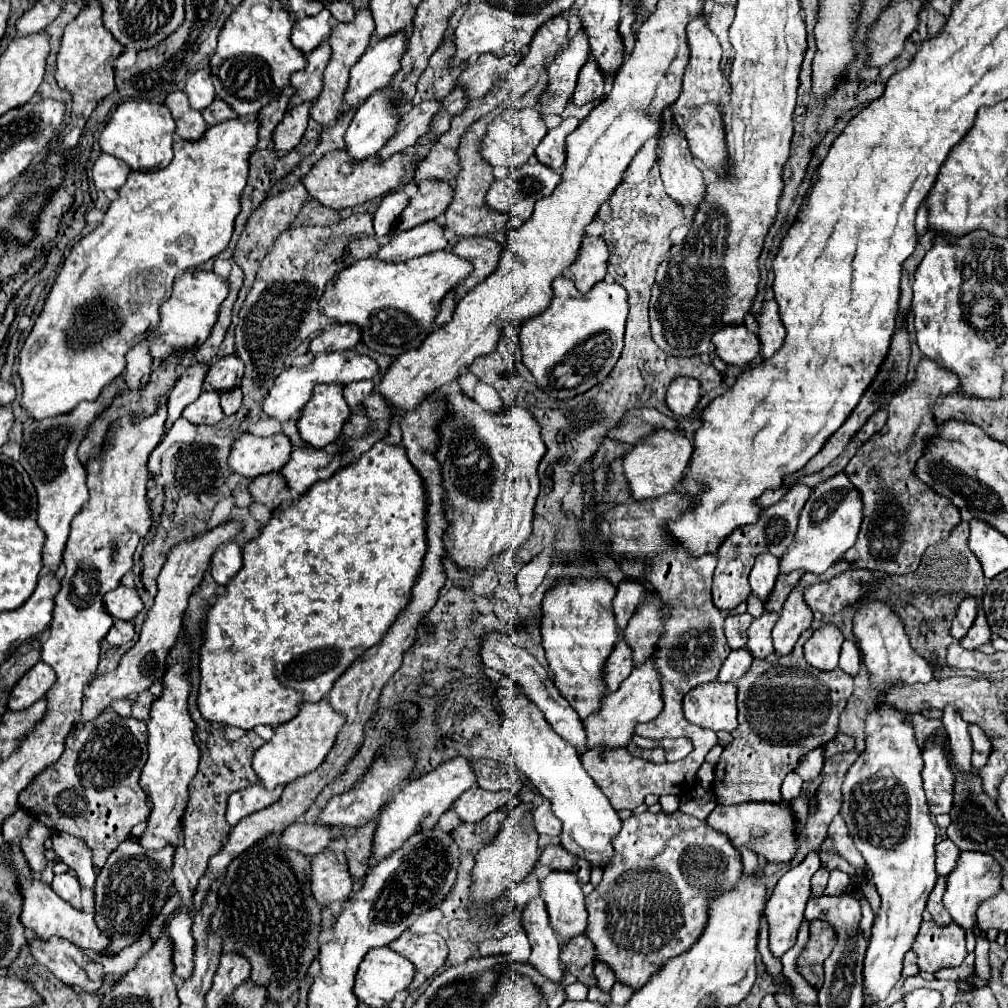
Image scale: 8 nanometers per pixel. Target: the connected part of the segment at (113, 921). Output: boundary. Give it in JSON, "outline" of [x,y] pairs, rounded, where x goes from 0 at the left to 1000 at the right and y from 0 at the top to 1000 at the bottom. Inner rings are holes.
{"outline":[[[126,829],[126,833],[122,837],[118,837],[118,841],[106,851],[106,855],[100,861],[96,875],[94,875],[94,915],[96,915],[96,921],[110,933],[108,938],[100,946],[106,946],[106,948],[118,946],[122,940],[130,938],[140,929],[144,929],[148,925],[150,917],[160,911],[162,899],[166,897],[166,893],[172,887],[172,867],[170,867],[172,849],[174,849],[174,841],[170,837],[166,837],[166,841],[146,845],[138,837],[138,831]]]}

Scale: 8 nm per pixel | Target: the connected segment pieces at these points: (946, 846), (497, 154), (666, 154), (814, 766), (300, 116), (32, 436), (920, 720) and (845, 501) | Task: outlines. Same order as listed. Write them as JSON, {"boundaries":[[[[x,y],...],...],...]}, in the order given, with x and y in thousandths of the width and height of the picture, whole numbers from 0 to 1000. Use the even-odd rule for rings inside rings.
{"boundaries":[[[[938,831],[930,837],[928,843],[930,843],[930,853],[928,853],[930,867],[932,869],[941,869],[943,863],[947,863],[947,857],[951,853],[951,841],[947,841],[947,837]]],[[[519,107],[519,109],[503,109],[495,117],[491,117],[477,143],[477,153],[479,157],[489,163],[489,165],[501,165],[501,167],[515,167],[519,165],[543,133],[543,125],[539,121],[539,115],[535,113],[533,107]]],[[[676,129],[666,131],[658,139],[654,167],[662,192],[674,204],[688,204],[691,208],[693,202],[697,202],[701,192],[701,179],[697,169],[689,163]]],[[[809,742],[801,750],[795,752],[789,766],[793,766],[797,774],[807,774],[814,766],[814,762],[816,762],[816,744]]],[[[307,99],[307,101],[295,103],[289,109],[285,109],[281,121],[271,131],[271,141],[273,141],[275,153],[281,155],[299,141],[299,135],[301,135],[301,131],[305,127],[309,105],[311,105],[311,101]]],[[[118,373],[110,381],[106,381],[106,385],[102,385],[98,397],[76,401],[74,407],[63,413],[53,413],[49,417],[29,417],[25,425],[19,458],[31,472],[31,478],[37,486],[37,496],[39,496],[37,516],[47,532],[47,540],[43,544],[45,565],[57,565],[61,562],[61,552],[64,548],[64,538],[68,534],[68,520],[80,508],[82,500],[88,496],[88,486],[84,478],[86,466],[76,452],[76,444],[82,438],[86,425],[90,425],[100,405],[106,405],[106,401],[110,401],[110,397],[114,397],[114,393],[118,393],[118,389],[124,387],[128,387],[126,379],[122,377],[122,373]]],[[[914,708],[900,710],[900,714],[904,714],[904,720],[908,722],[908,732],[910,732],[912,740],[916,740],[916,736],[936,720],[934,714],[922,714],[922,712],[916,712]]],[[[838,468],[820,474],[818,478],[807,484],[803,496],[799,498],[789,536],[775,556],[775,569],[783,569],[793,563],[799,567],[816,569],[848,540],[854,518],[856,518],[854,488],[844,480]]]]}

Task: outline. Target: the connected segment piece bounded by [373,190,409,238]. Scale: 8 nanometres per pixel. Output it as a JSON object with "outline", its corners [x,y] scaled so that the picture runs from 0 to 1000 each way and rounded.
{"outline":[[[394,188],[390,192],[384,192],[378,200],[378,204],[374,206],[374,210],[370,212],[372,216],[372,232],[376,234],[386,234],[394,222],[396,222],[396,214],[400,212],[400,206],[404,206],[404,198],[406,194],[400,188]]]}

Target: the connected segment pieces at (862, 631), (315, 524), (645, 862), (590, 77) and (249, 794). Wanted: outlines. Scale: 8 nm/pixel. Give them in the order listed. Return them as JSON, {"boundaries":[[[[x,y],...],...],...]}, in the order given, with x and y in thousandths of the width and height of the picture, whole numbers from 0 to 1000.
{"boundaries":[[[[854,597],[848,609],[846,627],[852,635],[854,647],[858,651],[858,661],[866,673],[866,681],[874,681],[878,675],[882,677],[922,677],[926,675],[924,661],[902,641],[902,633],[892,617],[890,609],[880,603],[876,597]]],[[[374,437],[364,448],[360,448],[352,458],[344,460],[326,476],[311,480],[295,498],[287,504],[277,504],[271,508],[269,518],[259,526],[259,530],[243,540],[241,544],[241,563],[225,579],[225,589],[217,591],[213,601],[205,609],[205,627],[199,643],[199,681],[197,681],[197,706],[207,716],[217,716],[223,720],[237,720],[241,724],[251,724],[257,718],[277,720],[295,710],[301,696],[316,696],[324,690],[332,675],[356,653],[360,647],[378,637],[380,629],[386,627],[388,619],[402,605],[408,595],[408,583],[418,567],[420,552],[424,550],[424,486],[420,472],[412,468],[410,460],[404,456],[404,446],[400,442],[384,440]]],[[[642,804],[636,810],[626,810],[608,831],[608,841],[610,849],[598,863],[596,877],[582,889],[584,919],[580,927],[590,937],[590,950],[602,954],[614,974],[634,982],[664,950],[682,944],[682,940],[693,933],[701,917],[705,893],[729,881],[737,869],[737,857],[719,827],[678,806],[648,808]]],[[[584,60],[574,71],[574,79],[572,79],[568,101],[572,105],[578,105],[582,101],[594,99],[596,95],[598,95],[598,71],[590,63],[590,60]]],[[[257,776],[247,780],[247,782],[241,782],[241,784],[235,784],[227,790],[227,800],[225,800],[225,815],[229,819],[233,819],[239,812],[255,806],[255,804],[261,804],[269,798],[273,798],[279,790],[281,782],[273,782],[273,784],[263,784]]]]}

